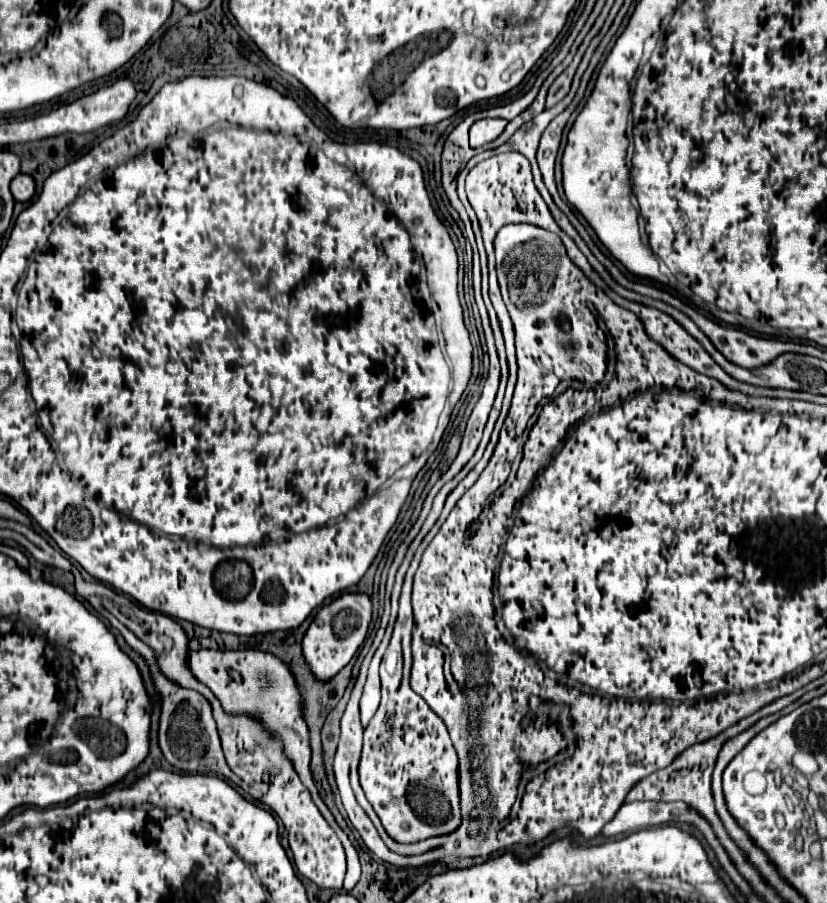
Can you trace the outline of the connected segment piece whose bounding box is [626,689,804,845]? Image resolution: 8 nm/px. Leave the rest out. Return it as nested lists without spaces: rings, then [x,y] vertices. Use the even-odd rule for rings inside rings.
[[[802,689],[796,691],[796,693],[792,693],[792,695],[786,695],[786,697],[778,699],[778,701],[774,701],[770,707],[766,705],[764,709],[756,711],[754,715],[742,719],[738,725],[726,729],[726,733],[720,733],[718,737],[714,737],[714,739],[710,739],[710,741],[704,741],[704,743],[700,743],[700,745],[692,745],[690,749],[686,749],[686,753],[682,753],[682,757],[678,757],[678,761],[674,761],[672,765],[668,765],[666,769],[662,769],[662,771],[658,771],[658,773],[652,773],[650,777],[646,777],[646,781],[640,781],[640,783],[630,791],[630,797],[626,797],[626,803],[628,803],[628,801],[636,801],[636,799],[654,799],[654,801],[686,801],[690,807],[694,807],[696,811],[700,811],[700,813],[710,821],[710,825],[714,825],[714,831],[718,833],[718,839],[722,841],[722,845],[726,845],[726,841],[732,839],[732,837],[730,837],[728,831],[724,829],[724,825],[722,825],[722,821],[720,821],[720,817],[718,817],[718,813],[716,813],[716,809],[714,809],[714,799],[712,799],[712,789],[710,789],[710,783],[712,783],[712,771],[714,771],[716,757],[718,757],[722,745],[724,745],[728,739],[736,737],[738,733],[750,729],[750,727],[758,721],[758,717],[772,715],[772,713],[784,709],[786,705],[794,703],[794,701],[800,699],[802,695],[804,695]]]

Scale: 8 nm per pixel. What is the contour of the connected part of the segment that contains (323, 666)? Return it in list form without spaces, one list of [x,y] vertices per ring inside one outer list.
[[[364,593],[342,595],[318,611],[318,615],[310,623],[302,639],[302,657],[318,681],[322,683],[330,681],[342,667],[350,663],[352,655],[366,637],[370,617],[372,617],[372,603],[370,597]]]

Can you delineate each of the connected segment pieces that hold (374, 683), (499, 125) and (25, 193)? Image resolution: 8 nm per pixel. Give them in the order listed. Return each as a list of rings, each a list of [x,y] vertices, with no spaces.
[[[388,639],[378,647],[376,655],[374,655],[372,661],[370,661],[368,679],[366,679],[366,685],[364,685],[362,699],[360,699],[360,717],[362,717],[362,725],[364,725],[364,727],[368,725],[368,721],[372,719],[372,715],[376,713],[378,703],[380,703],[380,677],[378,677],[378,665],[380,665],[382,653],[386,651],[386,645],[388,645]]]
[[[480,119],[470,129],[470,147],[482,147],[490,141],[494,141],[504,129],[508,121],[506,119]]]
[[[20,173],[12,179],[10,191],[12,191],[16,201],[28,201],[34,195],[34,179],[26,173]]]

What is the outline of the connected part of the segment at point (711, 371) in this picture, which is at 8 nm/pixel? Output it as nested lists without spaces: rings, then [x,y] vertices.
[[[616,295],[616,301],[618,301],[618,305],[622,305],[624,309],[630,309],[630,311],[634,311],[634,313],[638,313],[638,317],[642,317],[642,323],[646,325],[646,333],[650,333],[650,337],[654,339],[654,341],[658,341],[668,353],[672,353],[674,357],[678,357],[678,361],[682,361],[684,365],[690,365],[690,369],[694,369],[694,371],[698,371],[698,373],[706,373],[708,377],[714,377],[714,379],[718,379],[718,381],[722,381],[726,387],[730,387],[730,389],[738,389],[738,391],[744,391],[744,393],[750,393],[750,395],[764,395],[764,397],[786,397],[786,399],[802,399],[804,401],[804,397],[808,397],[808,393],[806,391],[788,391],[788,389],[770,389],[770,387],[758,387],[758,385],[748,385],[748,383],[742,383],[742,381],[738,381],[738,379],[734,379],[734,377],[730,377],[708,353],[706,353],[706,349],[702,349],[702,345],[690,335],[690,333],[686,333],[686,329],[682,329],[682,325],[678,325],[670,315],[666,315],[666,313],[662,313],[662,311],[658,311],[658,309],[654,309],[654,307],[648,307],[648,305],[642,305],[642,303],[636,303],[636,301],[628,301],[628,299],[624,299],[624,297],[620,297],[620,295]]]

